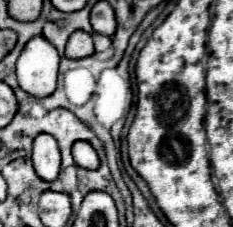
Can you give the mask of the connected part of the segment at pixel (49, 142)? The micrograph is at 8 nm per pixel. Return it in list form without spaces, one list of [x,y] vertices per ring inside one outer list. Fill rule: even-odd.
[[[40,133],[34,139],[34,153],[32,153],[32,163],[36,173],[44,181],[54,181],[60,171],[60,149],[58,143],[52,135]]]

